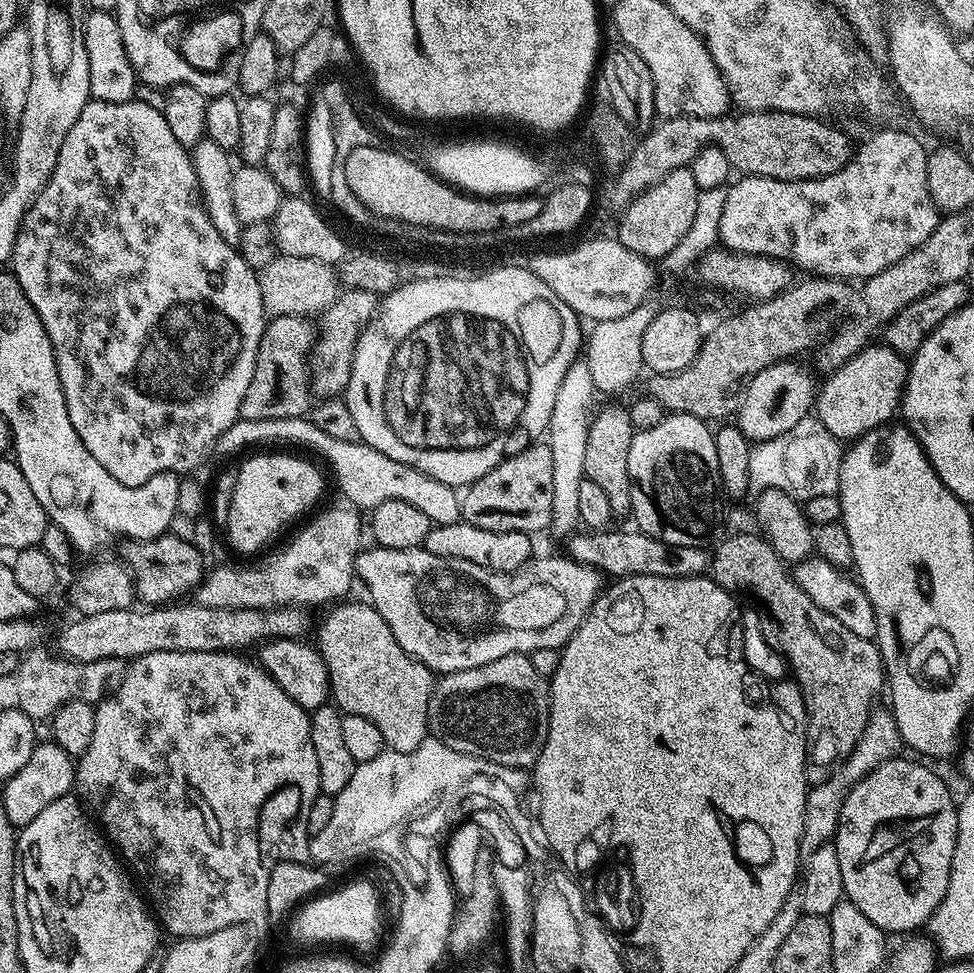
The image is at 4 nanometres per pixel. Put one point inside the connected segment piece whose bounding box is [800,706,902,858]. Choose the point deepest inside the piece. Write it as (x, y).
(880, 742)

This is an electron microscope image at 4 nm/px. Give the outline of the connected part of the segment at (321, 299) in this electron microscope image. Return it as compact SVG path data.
M277 255L275 260L259 269L260 289L265 313L273 316L311 317L311 312L324 313L342 293L342 283L333 265L314 258L294 258Z

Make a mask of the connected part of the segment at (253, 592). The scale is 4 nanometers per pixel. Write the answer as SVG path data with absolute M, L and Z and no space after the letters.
M343 507L318 513L285 548L270 553L253 568L211 569L195 589L195 603L207 608L274 608L343 601L352 588L356 557L362 551L361 513L355 507Z

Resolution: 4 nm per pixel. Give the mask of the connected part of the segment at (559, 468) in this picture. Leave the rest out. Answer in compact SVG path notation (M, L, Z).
M577 360L568 368L566 377L562 380L562 386L559 387L555 398L554 410L551 411L551 422L546 429L546 443L551 450L554 466L554 501L550 532L556 536L564 536L563 538L571 537L580 524L578 493L582 481L586 479L584 474L586 438L590 423L590 412L588 414L587 409L594 395L596 389L590 376L589 366L584 360Z

